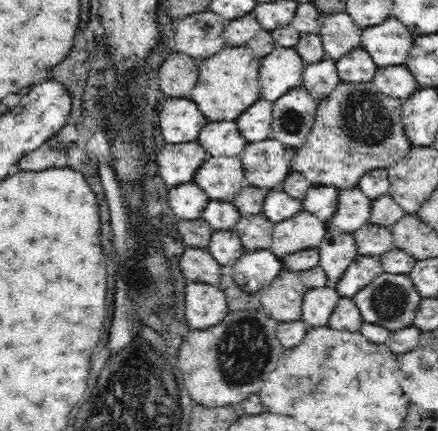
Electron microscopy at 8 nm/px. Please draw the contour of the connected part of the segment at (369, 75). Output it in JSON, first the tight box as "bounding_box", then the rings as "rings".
{"bounding_box":[336,47,379,83],"rings":[[[362,47],[347,52],[346,56],[336,61],[336,67],[340,79],[348,83],[371,82],[379,68]]]}

